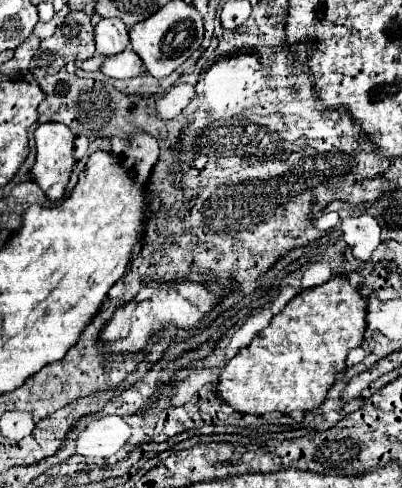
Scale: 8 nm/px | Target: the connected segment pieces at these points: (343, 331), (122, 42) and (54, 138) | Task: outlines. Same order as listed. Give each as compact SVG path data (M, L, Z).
M346 275L300 291L252 343L238 351L218 379L220 397L240 413L290 413L318 407L336 373L346 369L348 351L360 347L366 331L368 297L350 285Z
M102 19L96 29L96 53L98 55L116 55L130 45L128 27L120 19Z
M44 123L34 131L36 163L34 181L52 199L62 199L70 181L74 159L74 135L62 123Z

